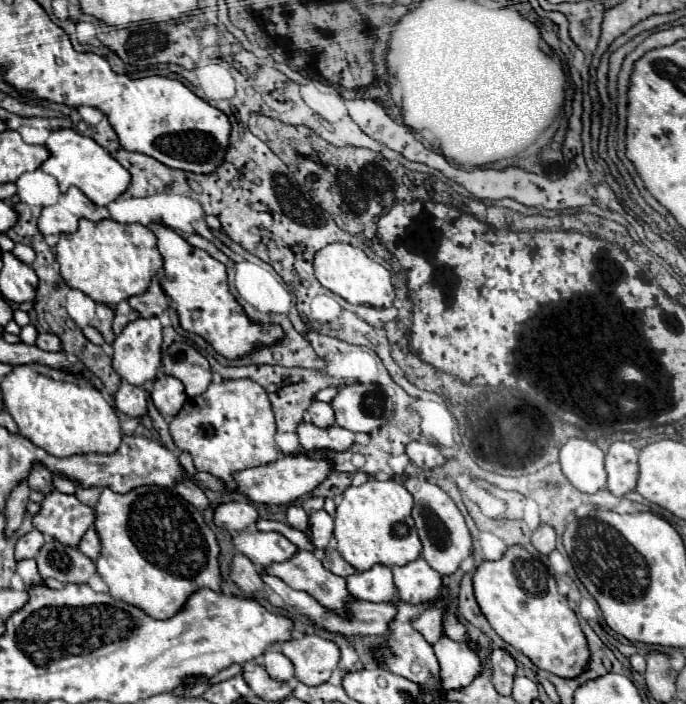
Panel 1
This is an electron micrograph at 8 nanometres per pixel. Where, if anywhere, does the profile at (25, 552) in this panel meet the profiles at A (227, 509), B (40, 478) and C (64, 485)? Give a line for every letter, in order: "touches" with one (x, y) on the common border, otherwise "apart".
A: apart
B: apart
C: apart

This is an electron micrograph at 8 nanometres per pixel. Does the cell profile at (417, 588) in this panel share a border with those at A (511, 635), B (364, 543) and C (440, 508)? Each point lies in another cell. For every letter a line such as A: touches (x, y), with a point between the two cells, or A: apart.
A: apart
B: touches (406, 563)
C: touches (430, 565)

